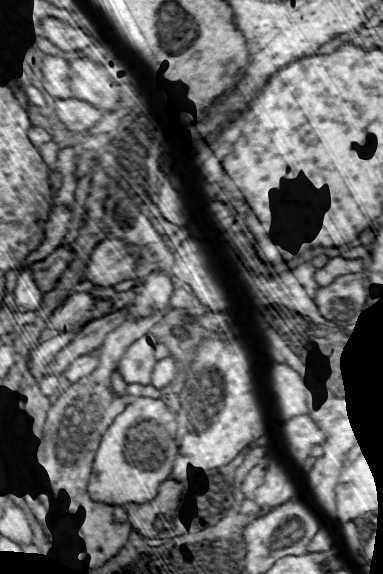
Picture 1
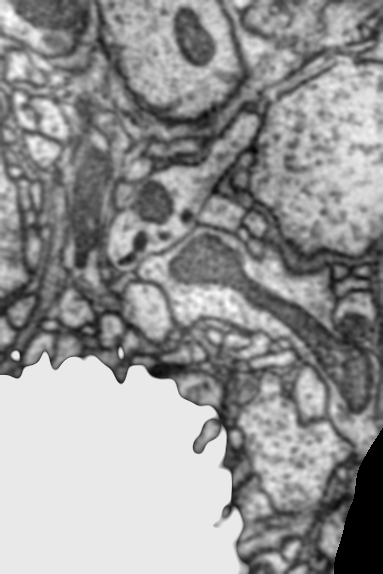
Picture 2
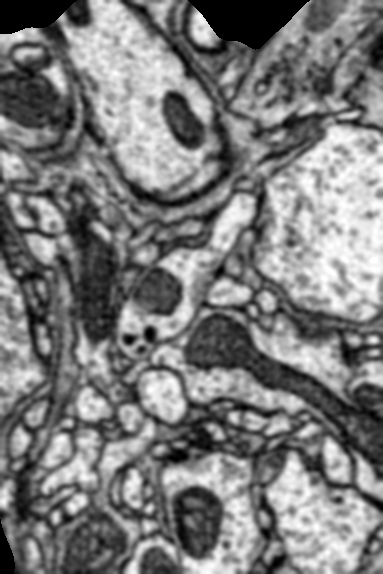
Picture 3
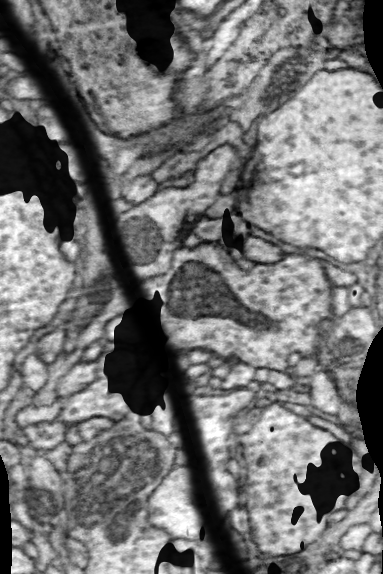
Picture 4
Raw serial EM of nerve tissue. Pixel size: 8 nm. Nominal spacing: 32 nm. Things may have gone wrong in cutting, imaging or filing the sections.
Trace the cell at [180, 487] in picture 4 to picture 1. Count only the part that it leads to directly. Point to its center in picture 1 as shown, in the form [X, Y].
[134, 458]

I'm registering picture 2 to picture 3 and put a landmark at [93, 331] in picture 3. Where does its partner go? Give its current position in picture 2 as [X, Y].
[84, 236]

